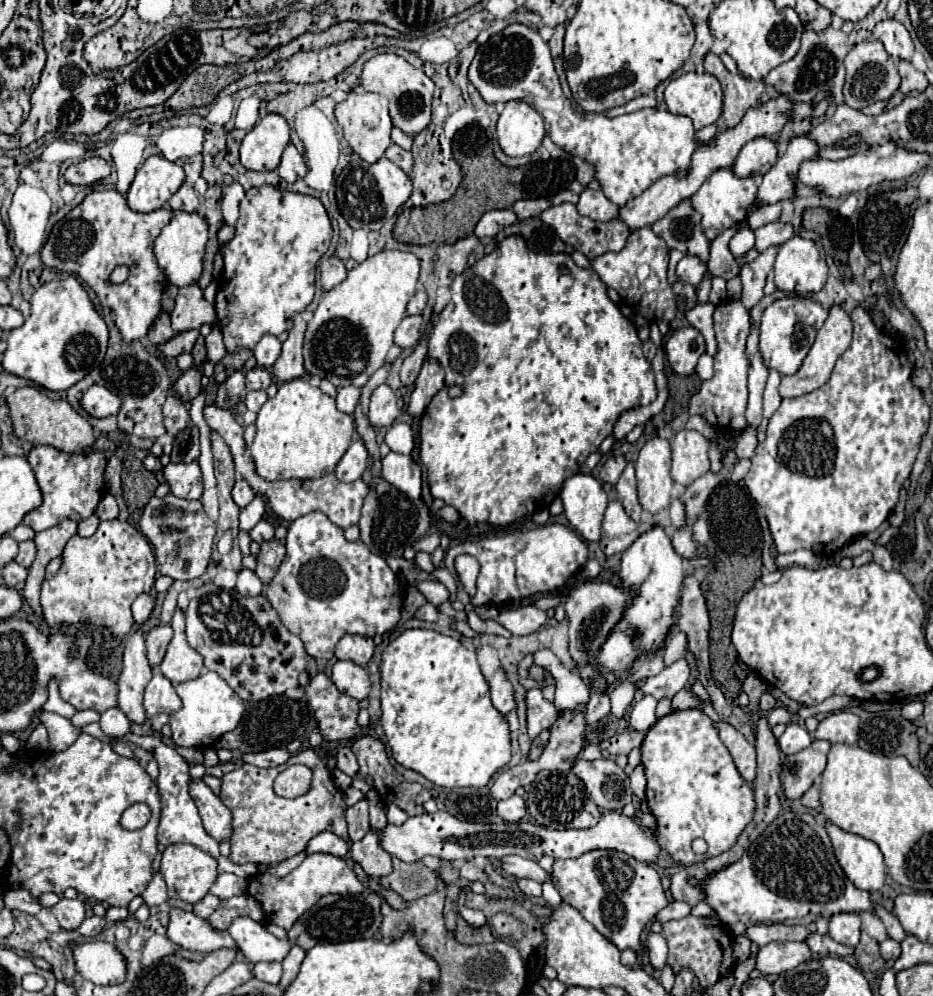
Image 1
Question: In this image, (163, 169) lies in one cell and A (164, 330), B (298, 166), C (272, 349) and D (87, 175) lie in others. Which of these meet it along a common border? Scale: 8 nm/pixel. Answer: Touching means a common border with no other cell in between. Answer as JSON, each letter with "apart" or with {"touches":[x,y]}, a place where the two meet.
{"A":"apart","B":"apart","C":"apart","D":"apart"}

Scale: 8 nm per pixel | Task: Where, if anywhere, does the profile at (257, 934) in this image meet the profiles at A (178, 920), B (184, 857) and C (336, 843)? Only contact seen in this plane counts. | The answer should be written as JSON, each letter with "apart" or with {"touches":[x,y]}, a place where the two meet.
{"A":{"touches":[233,939]},"B":"apart","C":"apart"}

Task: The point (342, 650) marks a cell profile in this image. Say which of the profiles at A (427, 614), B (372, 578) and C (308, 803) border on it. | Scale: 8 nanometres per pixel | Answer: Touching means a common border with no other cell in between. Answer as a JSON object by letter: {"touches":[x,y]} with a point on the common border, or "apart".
{"A":"apart","B":{"touches":[351,634]},"C":"apart"}

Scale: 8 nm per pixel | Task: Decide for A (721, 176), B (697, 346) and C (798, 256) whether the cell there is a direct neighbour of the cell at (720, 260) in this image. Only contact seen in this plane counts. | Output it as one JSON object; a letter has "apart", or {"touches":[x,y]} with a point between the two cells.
{"A":{"touches":[728,227]},"B":"apart","C":"apart"}

